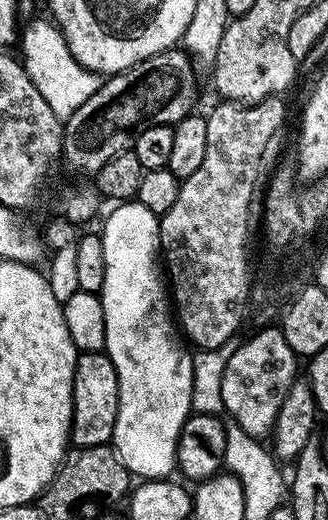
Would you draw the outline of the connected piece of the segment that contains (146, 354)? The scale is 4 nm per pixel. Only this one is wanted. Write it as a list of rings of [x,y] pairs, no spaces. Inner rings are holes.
[[[122,202],[111,208],[114,209],[106,225],[100,228],[104,242],[104,286],[101,293],[78,291],[63,303],[62,313],[68,334],[79,353],[100,352],[104,349],[112,366],[116,366],[118,413],[112,441],[114,451],[124,462],[131,477],[160,480],[169,477],[170,471],[175,471],[180,430],[192,414],[194,356],[187,341],[180,335],[172,311],[172,300],[168,295],[168,284],[160,271],[159,216],[152,214],[148,206],[137,202]]]

